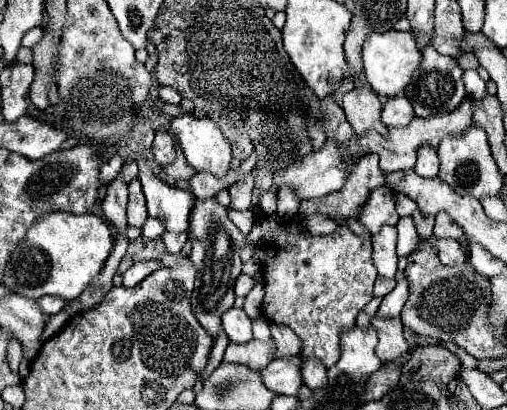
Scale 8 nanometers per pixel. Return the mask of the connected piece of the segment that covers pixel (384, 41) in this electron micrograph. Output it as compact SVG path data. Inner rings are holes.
M387 31L387 33L371 33L363 43L363 69L369 85L383 97L397 97L409 85L413 73L421 67L421 51L415 45L413 33Z

